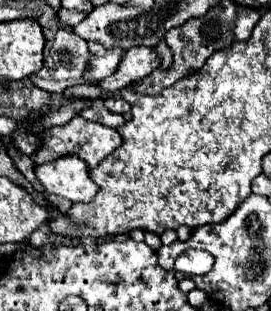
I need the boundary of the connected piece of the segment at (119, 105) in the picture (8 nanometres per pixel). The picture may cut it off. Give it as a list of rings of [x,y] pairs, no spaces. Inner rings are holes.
[[[106,98],[106,100],[104,100],[104,106],[106,106],[108,110],[112,110],[112,112],[116,112],[116,114],[126,114],[126,112],[130,112],[130,104],[128,104],[126,100],[122,100],[122,98]]]

